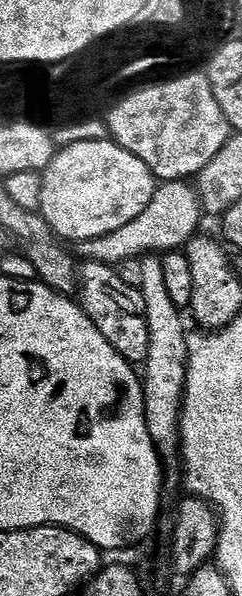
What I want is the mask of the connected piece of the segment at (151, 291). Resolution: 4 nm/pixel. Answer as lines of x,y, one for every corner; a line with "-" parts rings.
150,254
143,259
143,286
140,288
147,314
147,330
151,334
151,350
143,365
143,398
147,430
153,439
157,453
161,455
164,467
182,467
181,451
181,407
185,401
187,386
187,366
189,365
189,338
185,332
182,309
171,302
163,279
163,266
156,255

